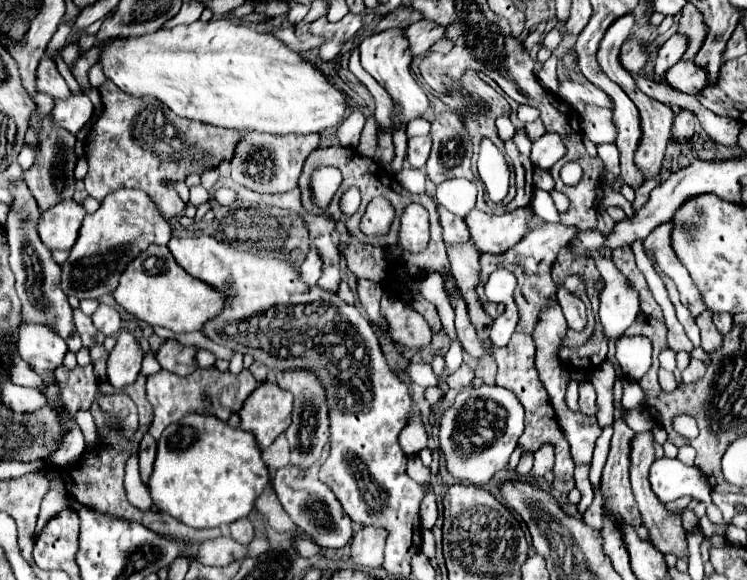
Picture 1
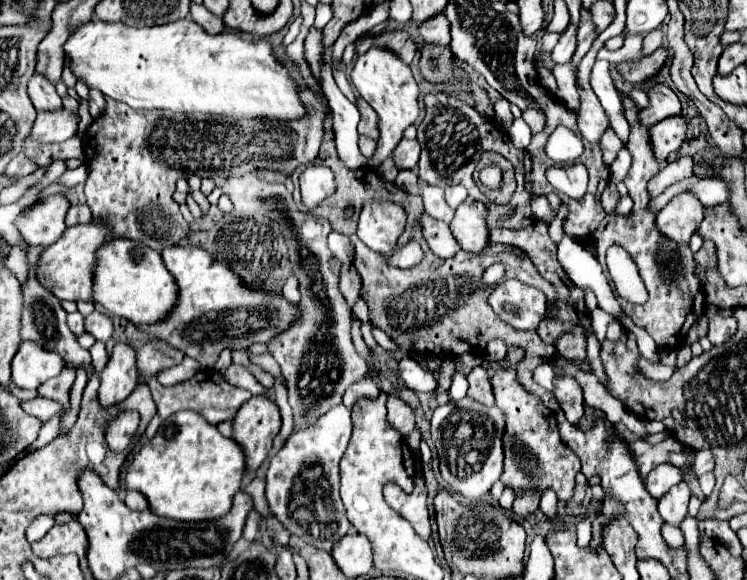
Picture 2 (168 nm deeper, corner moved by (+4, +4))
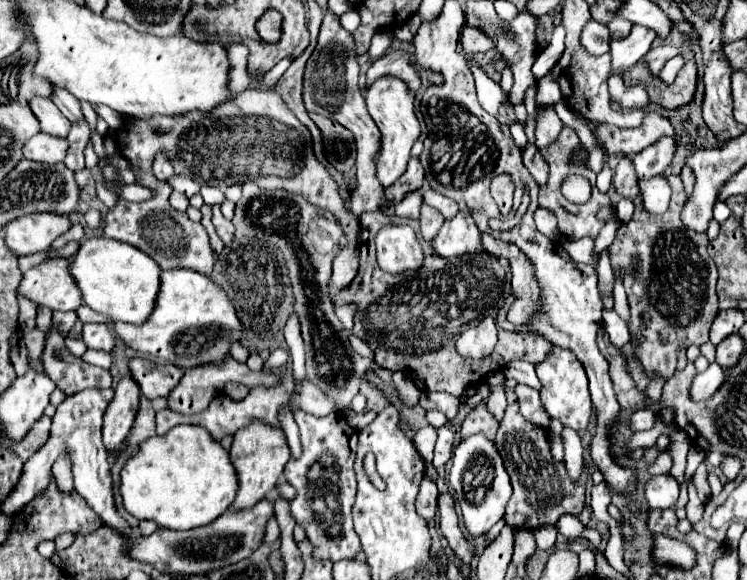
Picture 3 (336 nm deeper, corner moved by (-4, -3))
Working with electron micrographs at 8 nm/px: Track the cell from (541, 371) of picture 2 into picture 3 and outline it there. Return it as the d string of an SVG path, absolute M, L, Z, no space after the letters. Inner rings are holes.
M512 362L512 364L508 364L506 368L504 368L504 376L506 378L514 378L514 380L518 380L518 382L522 382L522 384L528 384L530 388L534 388L534 390L542 390L542 382L538 380L538 376L536 376L536 370L534 370L534 366L530 364L530 362Z

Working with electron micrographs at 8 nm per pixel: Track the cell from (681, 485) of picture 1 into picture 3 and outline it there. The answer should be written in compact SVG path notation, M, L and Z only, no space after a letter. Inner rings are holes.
M670 474L654 476L646 484L646 500L650 508L674 508L678 500L678 492L680 492L680 484Z

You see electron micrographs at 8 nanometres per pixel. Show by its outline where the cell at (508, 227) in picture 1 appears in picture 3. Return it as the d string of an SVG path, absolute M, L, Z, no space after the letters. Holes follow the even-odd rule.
M460 210L452 220L446 220L438 238L434 238L434 252L444 258L474 254L482 248L480 230L470 210Z

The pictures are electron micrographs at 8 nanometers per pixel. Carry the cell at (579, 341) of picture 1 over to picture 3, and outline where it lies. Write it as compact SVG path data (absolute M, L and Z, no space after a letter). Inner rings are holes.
M366 212L360 218L360 268L356 278L350 282L348 288L344 290L334 290L334 304L342 306L348 302L358 304L358 314L354 320L352 334L364 338L370 348L374 350L374 362L380 368L388 368L392 372L404 372L408 374L416 386L424 392L448 392L454 396L460 396L468 384L480 384L482 378L488 372L504 370L510 362L514 360L526 360L532 364L540 364L550 356L550 342L546 342L542 336L530 336L524 332L506 332L502 330L500 340L494 346L494 352L486 358L474 360L474 358L464 358L456 352L454 344L456 338L462 334L462 330L470 328L472 324L478 324L482 318L492 316L496 318L498 308L504 304L504 300L510 296L510 262L504 258L496 258L488 252L480 252L476 256L460 256L460 258L442 258L422 242L424 248L424 266L416 272L404 272L404 274L386 274L380 270L376 262L376 246L374 246L374 236L378 230L378 212Z

